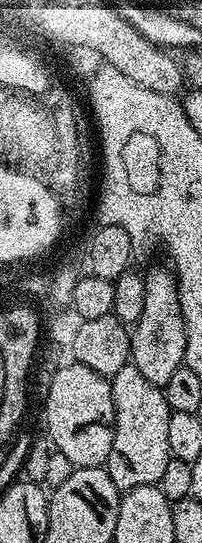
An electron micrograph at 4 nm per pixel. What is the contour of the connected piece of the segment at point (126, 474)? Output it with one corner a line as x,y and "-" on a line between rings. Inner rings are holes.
131,362
110,377
110,383
116,415
114,442
106,465
110,478
121,493
138,486
159,485
166,462
173,460
168,440
173,411
166,402
163,387
147,380

